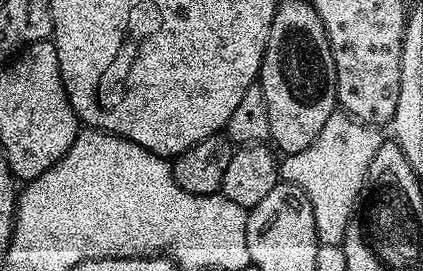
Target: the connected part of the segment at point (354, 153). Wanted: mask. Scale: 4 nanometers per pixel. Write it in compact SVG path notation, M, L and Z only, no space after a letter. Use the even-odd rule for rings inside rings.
M337 110L326 118L322 134L306 150L289 152L279 161L280 180L285 184L297 184L310 198L314 210L314 226L318 230L321 244L343 245L346 238L346 226L356 212L370 170L374 154L382 139L379 127L363 124L343 110Z

